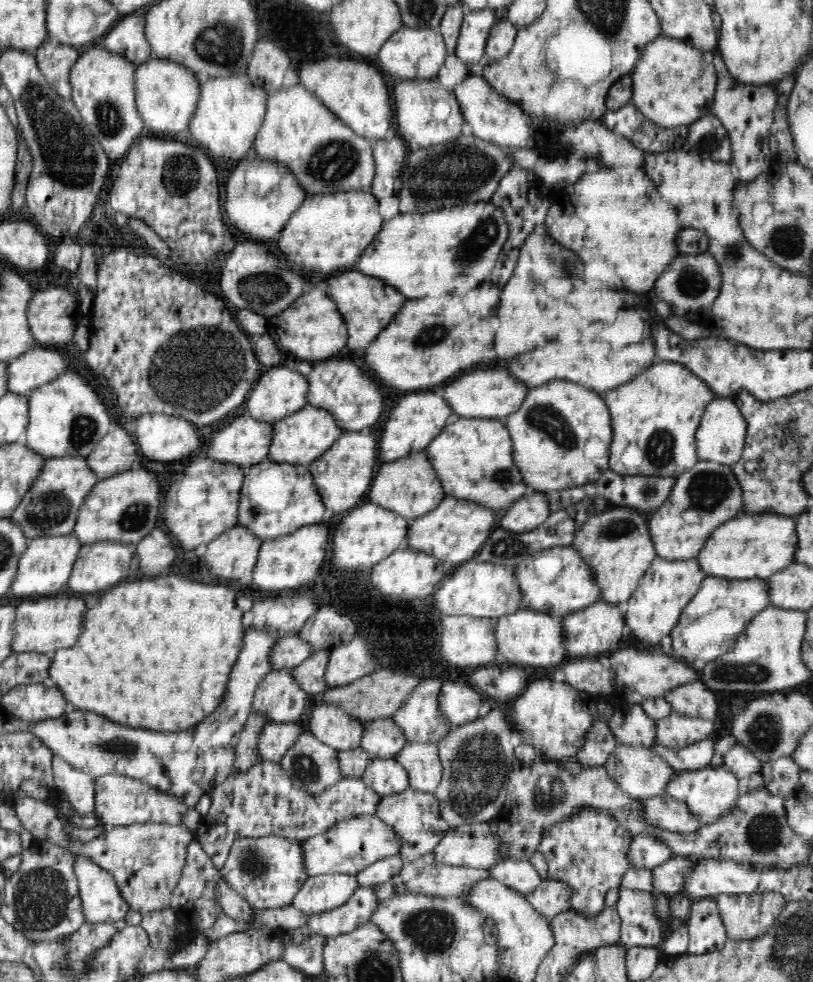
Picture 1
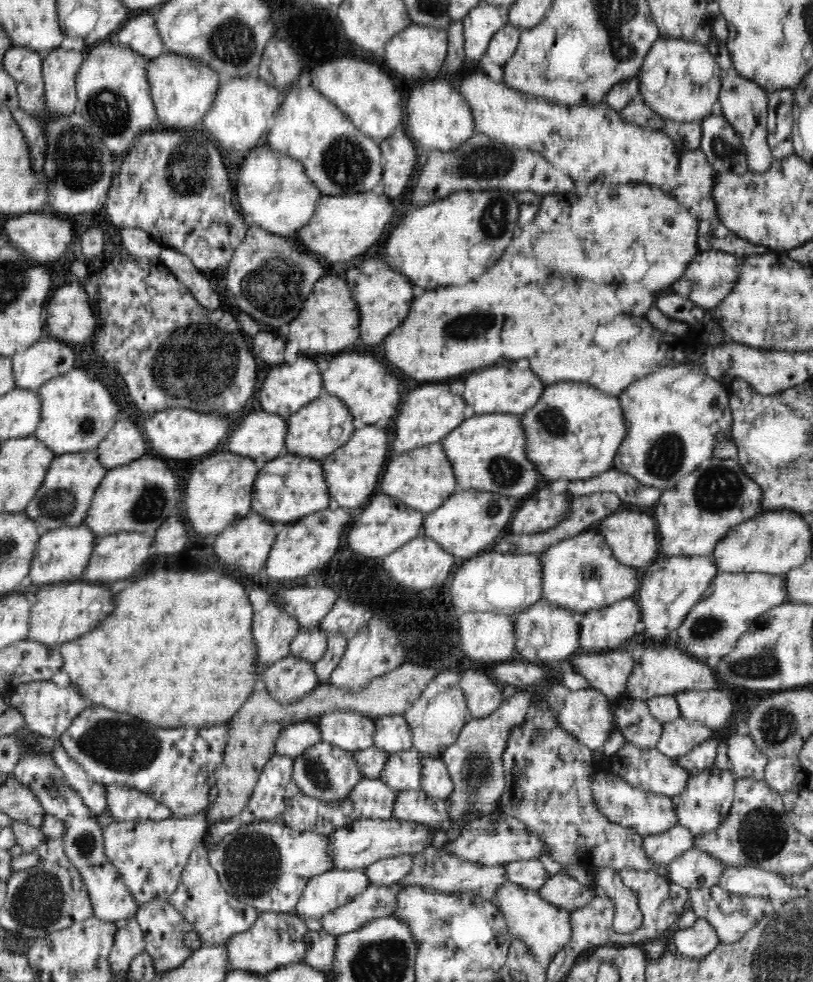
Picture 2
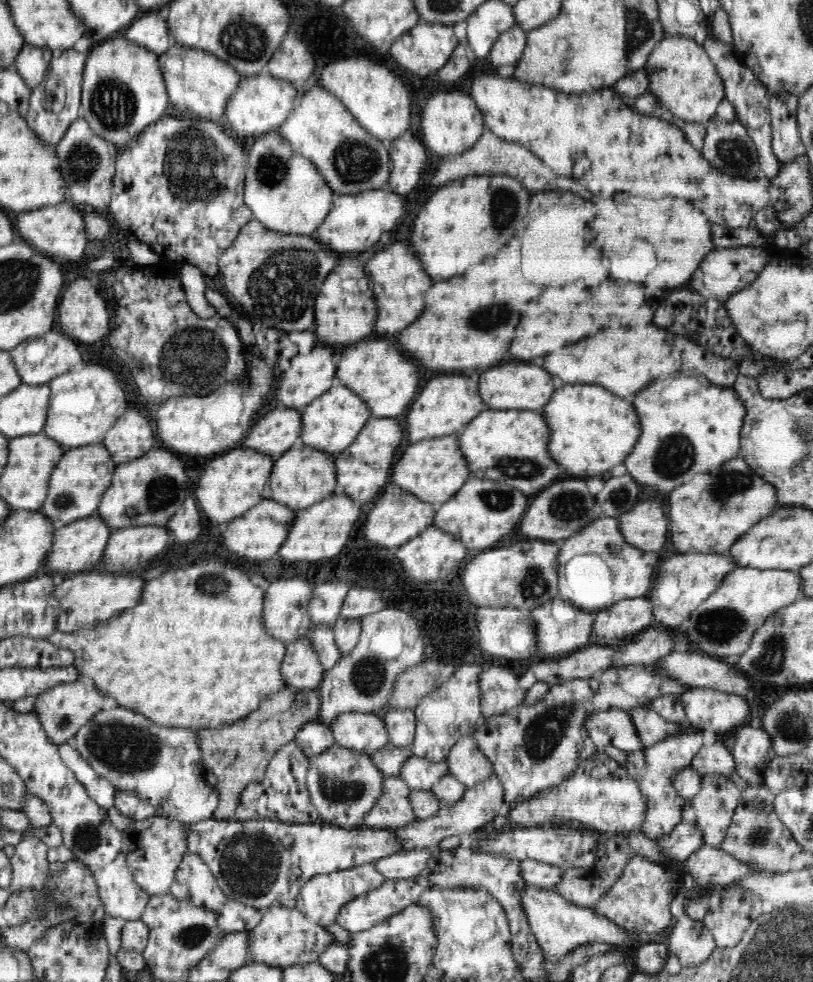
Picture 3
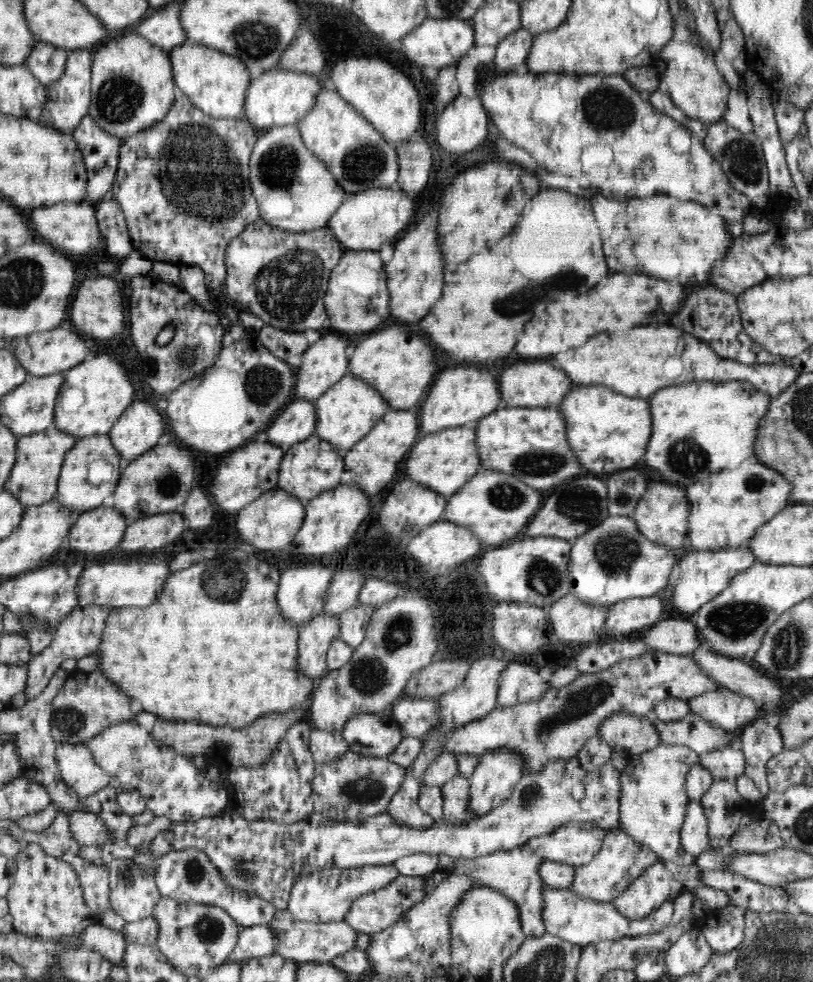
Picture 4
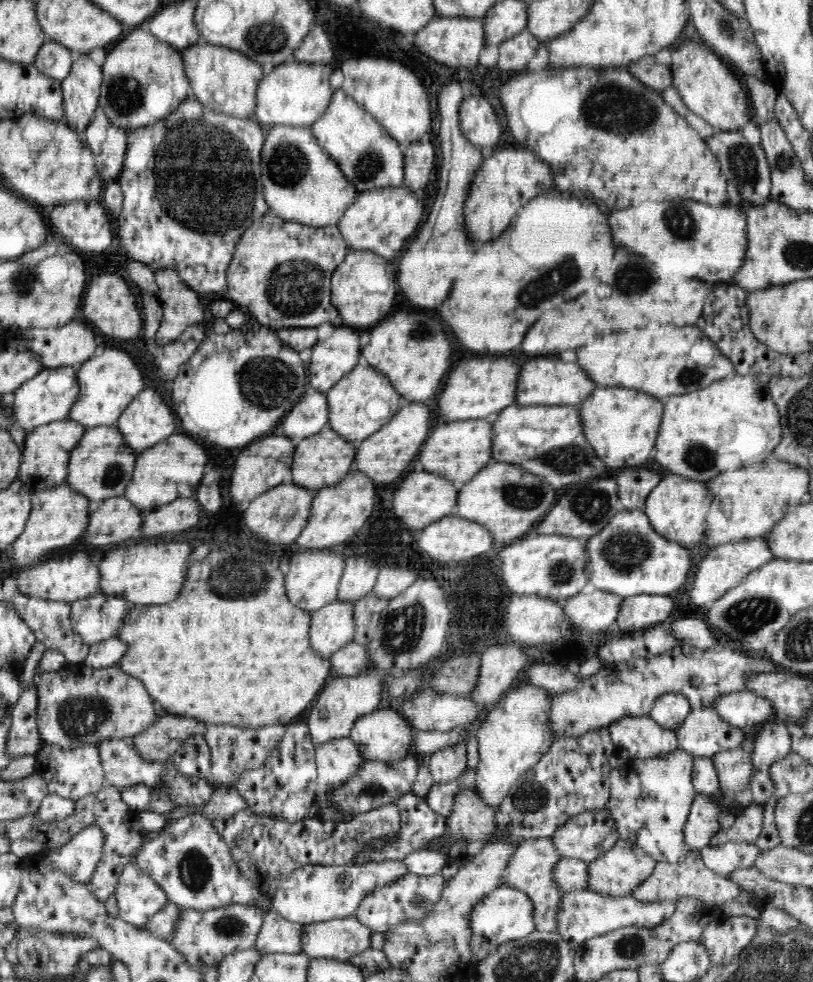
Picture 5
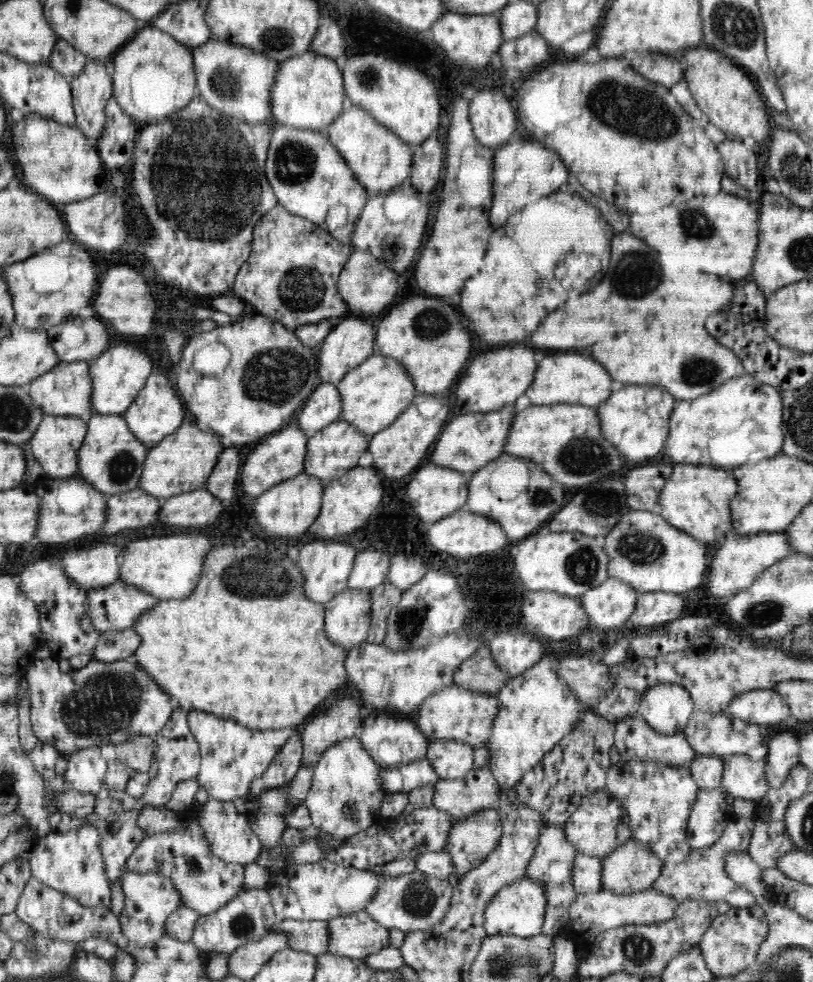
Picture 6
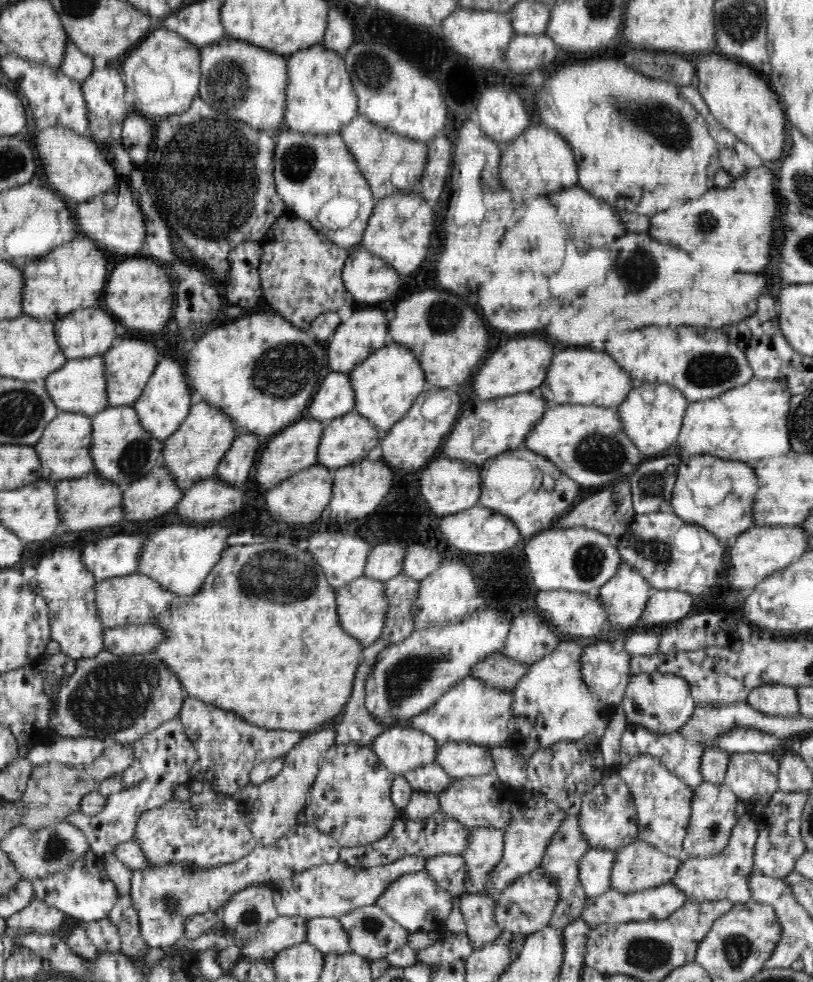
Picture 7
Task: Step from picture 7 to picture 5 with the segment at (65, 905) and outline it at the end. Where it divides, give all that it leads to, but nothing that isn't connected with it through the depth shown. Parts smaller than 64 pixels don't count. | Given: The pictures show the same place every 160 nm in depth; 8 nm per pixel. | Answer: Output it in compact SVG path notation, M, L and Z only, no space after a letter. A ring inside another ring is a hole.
M88 825L77 832L65 845L44 850L42 855L54 869L80 884L88 885L95 874L102 856L104 831L96 825Z

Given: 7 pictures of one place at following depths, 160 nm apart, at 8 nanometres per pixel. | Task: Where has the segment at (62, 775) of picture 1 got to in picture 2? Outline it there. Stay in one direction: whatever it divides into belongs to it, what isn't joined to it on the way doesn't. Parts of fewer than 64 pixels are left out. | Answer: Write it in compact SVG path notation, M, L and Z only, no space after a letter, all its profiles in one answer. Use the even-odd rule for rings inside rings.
M59 742L54 745L51 755L54 763L64 773L66 783L80 795L84 804L88 805L88 809L93 814L103 814L106 811L106 785L94 781L80 764L64 751Z

